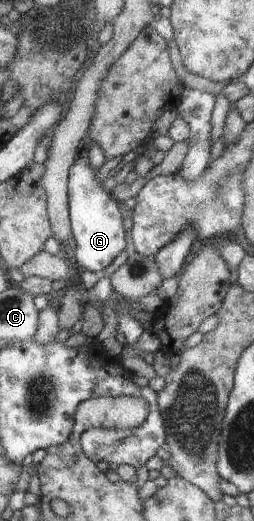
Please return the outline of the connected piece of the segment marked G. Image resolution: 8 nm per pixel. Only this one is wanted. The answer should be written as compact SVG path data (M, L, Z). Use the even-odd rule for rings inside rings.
M86 144L79 150L68 173L68 206L71 222L71 236L76 241L74 250L80 270L90 270L97 274L112 264L112 260L126 248L128 237L122 227L122 215L118 211L118 201L104 189L98 179L99 169L90 167Z

